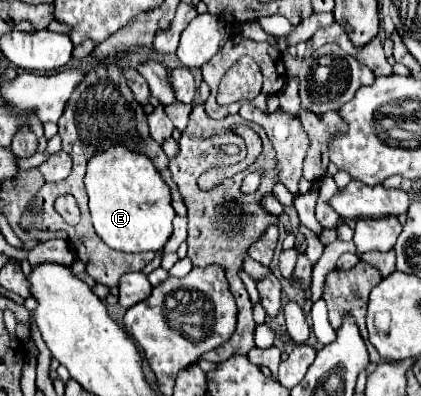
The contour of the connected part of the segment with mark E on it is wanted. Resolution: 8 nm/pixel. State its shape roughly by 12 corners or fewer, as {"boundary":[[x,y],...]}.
{"boundary":[[147,155],[87,161],[93,227],[127,253],[163,249],[169,185]]}

